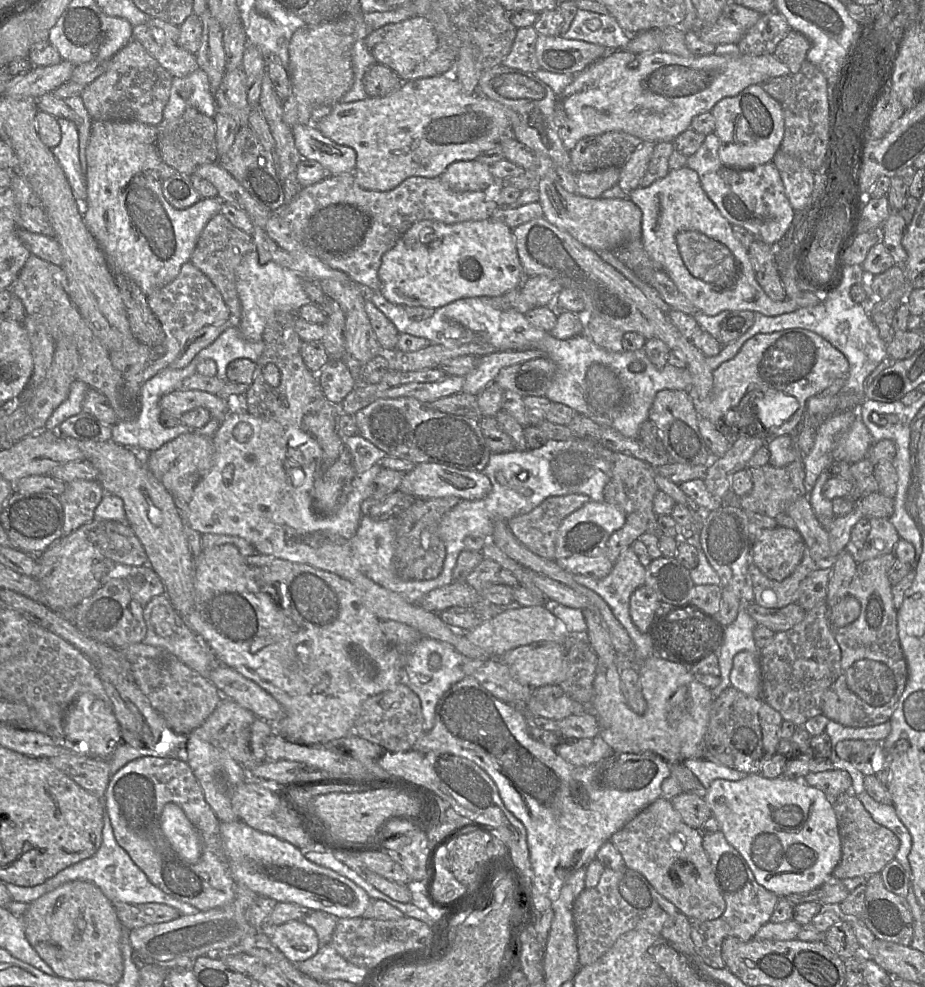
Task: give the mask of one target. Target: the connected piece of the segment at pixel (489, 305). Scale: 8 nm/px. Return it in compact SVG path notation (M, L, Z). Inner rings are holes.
M372 292L371 302L394 324L399 334L426 338L431 344L456 348L478 343L489 344L496 351L536 349L543 352L557 366L545 397L553 403L567 405L578 414L601 426L613 428L628 438L638 437L642 423L649 419L659 391L689 390L692 384L687 368L667 364L659 369L649 360L644 348L634 352L611 352L583 334L566 340L557 339L529 323L524 314L511 308L502 295L459 299L436 309L432 317L422 321L409 318L405 306L391 303L380 292Z

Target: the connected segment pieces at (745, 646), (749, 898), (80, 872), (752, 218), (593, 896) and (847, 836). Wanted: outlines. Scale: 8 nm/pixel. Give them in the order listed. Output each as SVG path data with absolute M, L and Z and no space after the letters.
M741 608L736 619L724 628L722 643L717 652L721 681L711 690L714 698L731 686L730 672L736 654L743 651L759 654L760 650L755 645L753 638L756 626L757 623L750 617L746 609Z
M719 830L703 835L703 847L711 862L715 879L726 903L721 917L715 920L691 920L691 938L696 956L715 969L726 967L722 957L722 942L726 937L742 941L754 938L758 930L771 921L779 896L761 886L742 855L726 840Z
M105 808L103 812L102 844L93 856L65 868L54 877L37 886L22 887L5 883L5 887L12 900L29 904L42 895L71 881L87 881L95 884L112 904L159 903L175 908L181 915L194 915L199 912L194 906L171 897L148 880L146 875L134 864L128 853L117 843Z
M714 132L708 134L700 148L688 156L686 166L696 171L703 190L732 226L740 226L755 239L777 246L785 237L795 214L777 168L772 161L750 169L727 167L719 159L719 146L717 135Z
M624 867L620 870L605 868L599 883L593 888L584 888L578 895L572 911L579 965L587 966L602 957L628 931L645 930L661 935L664 923L678 909L658 893L642 874Z
M853 793L840 795L833 802L833 807L838 822L842 857L832 876L843 881L853 877L870 877L881 873L883 868L895 859L900 845L899 838L891 830L875 822Z

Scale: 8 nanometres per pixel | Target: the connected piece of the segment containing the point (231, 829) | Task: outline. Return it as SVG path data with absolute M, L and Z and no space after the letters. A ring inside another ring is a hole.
M240 820L220 822L219 827L232 878L258 896L296 903L339 919L362 917L368 908L371 897L364 889L335 871L310 862L294 845L255 830Z

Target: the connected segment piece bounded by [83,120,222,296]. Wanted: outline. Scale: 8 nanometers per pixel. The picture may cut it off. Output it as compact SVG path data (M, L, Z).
M92 120L90 128L89 142L86 149L86 185L87 185L87 199L86 199L86 212L83 217L84 223L98 243L102 250L107 266L114 274L124 274L130 277L142 290L142 292L148 296L156 290L164 287L171 281L173 281L180 272L183 264L190 262L192 253L196 247L198 239L208 221L216 214L221 213L222 201L217 198L202 198L194 205L179 210L174 208L164 197L159 166L164 163L157 149L157 127L144 124L137 121L99 121Z

